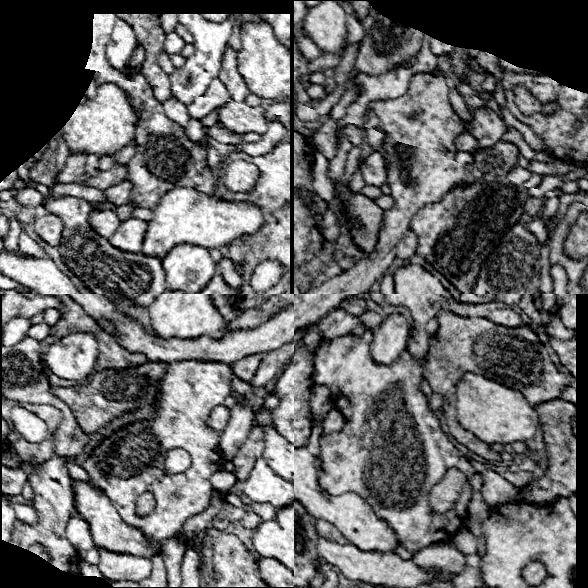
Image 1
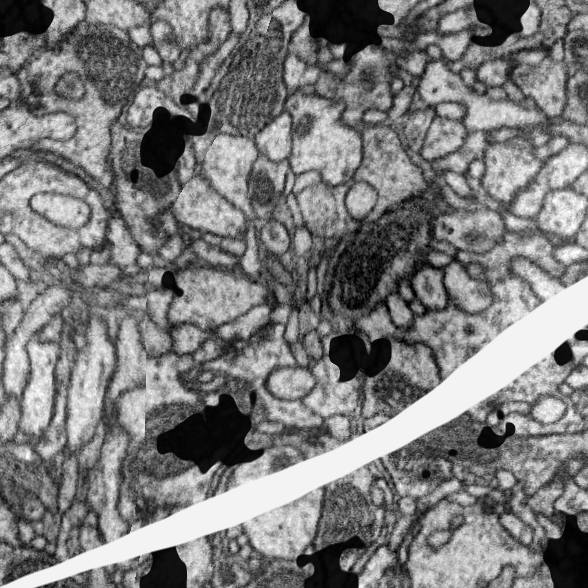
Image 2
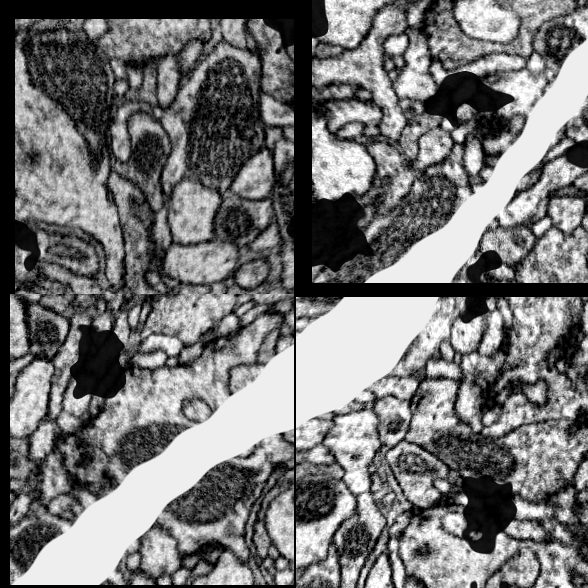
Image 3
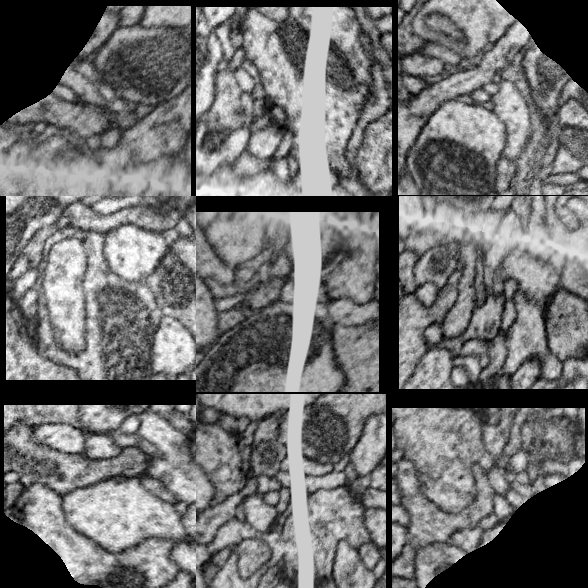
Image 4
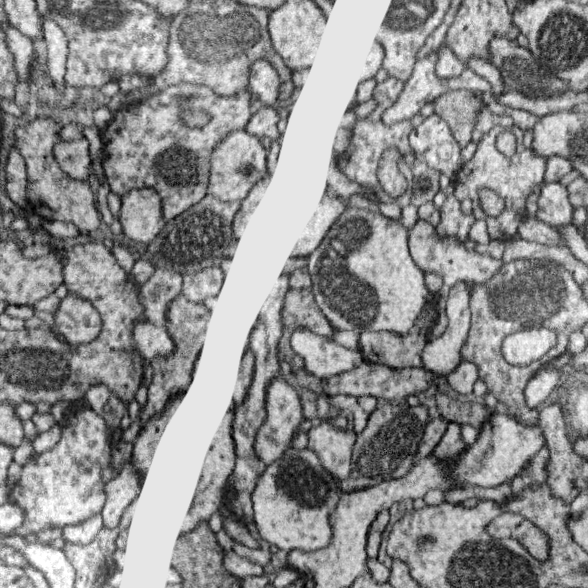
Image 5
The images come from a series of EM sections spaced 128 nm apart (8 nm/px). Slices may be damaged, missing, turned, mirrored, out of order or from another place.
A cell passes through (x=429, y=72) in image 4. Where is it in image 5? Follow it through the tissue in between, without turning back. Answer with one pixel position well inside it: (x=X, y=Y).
(x=241, y=567)

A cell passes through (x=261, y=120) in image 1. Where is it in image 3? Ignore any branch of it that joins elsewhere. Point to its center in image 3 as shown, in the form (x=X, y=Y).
(x=435, y=145)

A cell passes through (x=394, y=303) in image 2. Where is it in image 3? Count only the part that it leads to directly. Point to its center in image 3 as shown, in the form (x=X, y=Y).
(x=436, y=367)

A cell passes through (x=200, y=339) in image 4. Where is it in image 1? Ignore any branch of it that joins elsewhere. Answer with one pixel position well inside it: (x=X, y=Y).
(x=130, y=462)

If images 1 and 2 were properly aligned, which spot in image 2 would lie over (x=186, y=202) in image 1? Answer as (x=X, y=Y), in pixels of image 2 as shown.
(x=338, y=104)

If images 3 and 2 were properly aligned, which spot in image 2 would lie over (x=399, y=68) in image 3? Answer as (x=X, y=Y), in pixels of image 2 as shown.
(x=420, y=53)

